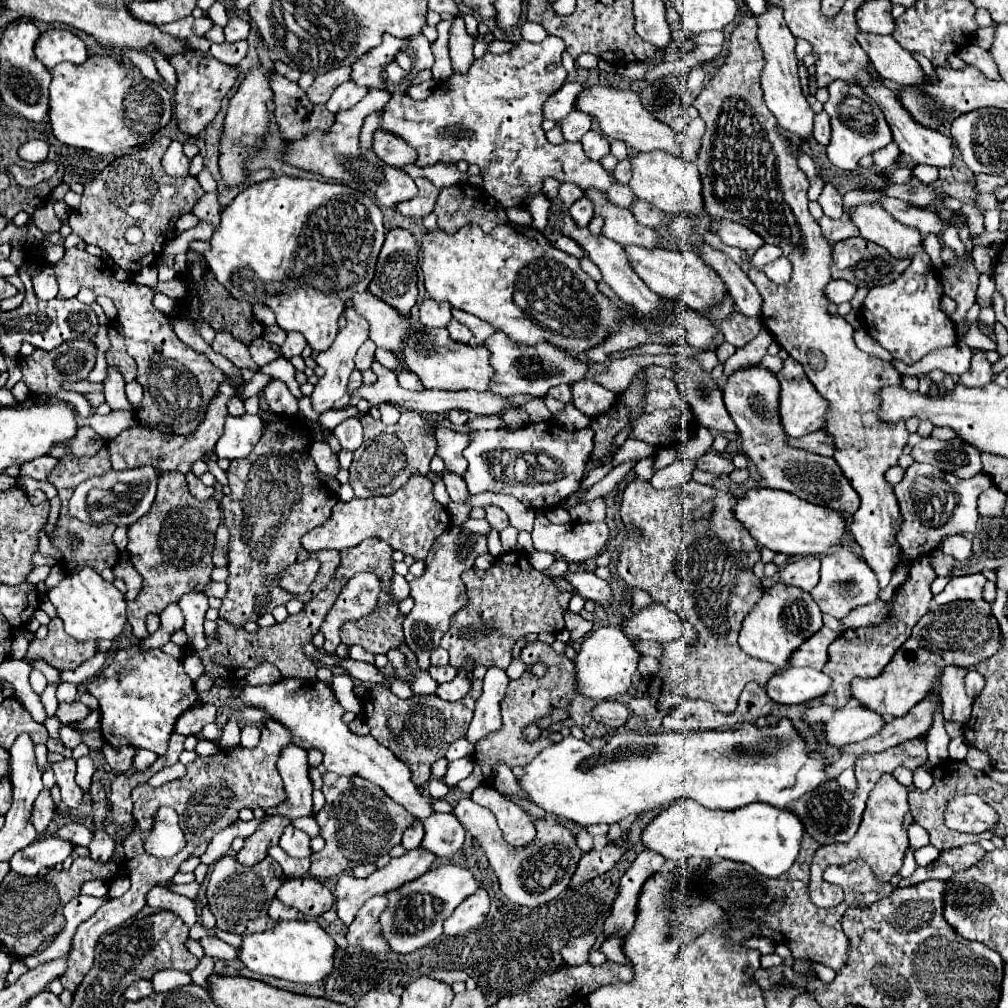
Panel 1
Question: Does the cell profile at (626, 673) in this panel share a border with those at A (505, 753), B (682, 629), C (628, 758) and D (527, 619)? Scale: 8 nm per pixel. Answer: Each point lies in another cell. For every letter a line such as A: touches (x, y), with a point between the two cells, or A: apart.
A: touches (578, 689)
B: touches (624, 632)
C: apart
D: apart

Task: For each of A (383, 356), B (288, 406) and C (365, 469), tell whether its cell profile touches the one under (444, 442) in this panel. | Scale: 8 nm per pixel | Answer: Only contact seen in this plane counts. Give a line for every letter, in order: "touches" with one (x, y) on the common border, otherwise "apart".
A: apart
B: apart
C: touches (435, 438)

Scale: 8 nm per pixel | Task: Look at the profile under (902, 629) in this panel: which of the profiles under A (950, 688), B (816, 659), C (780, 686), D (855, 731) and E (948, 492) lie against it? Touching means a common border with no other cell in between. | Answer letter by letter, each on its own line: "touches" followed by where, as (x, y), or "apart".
A: apart
B: touches (828, 652)
C: touches (830, 677)
D: touches (844, 704)
E: touches (929, 551)

